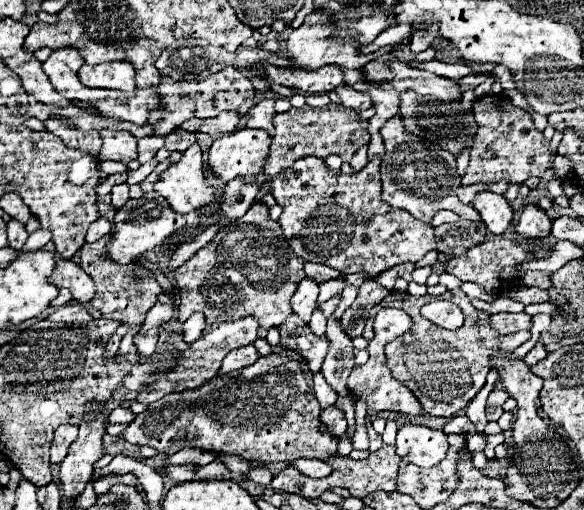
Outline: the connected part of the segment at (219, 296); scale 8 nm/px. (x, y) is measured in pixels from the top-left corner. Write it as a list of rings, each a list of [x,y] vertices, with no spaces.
[[[256,201],[244,217],[224,225],[206,247],[202,247],[194,257],[190,257],[184,265],[176,269],[176,289],[180,297],[178,319],[186,321],[192,313],[202,311],[206,315],[206,323],[212,325],[222,321],[234,321],[244,315],[254,315],[260,321],[260,337],[264,337],[272,325],[282,325],[284,319],[292,313],[290,297],[302,277],[304,259],[296,257],[292,249],[286,247],[280,225],[270,219],[268,207],[262,201]]]

